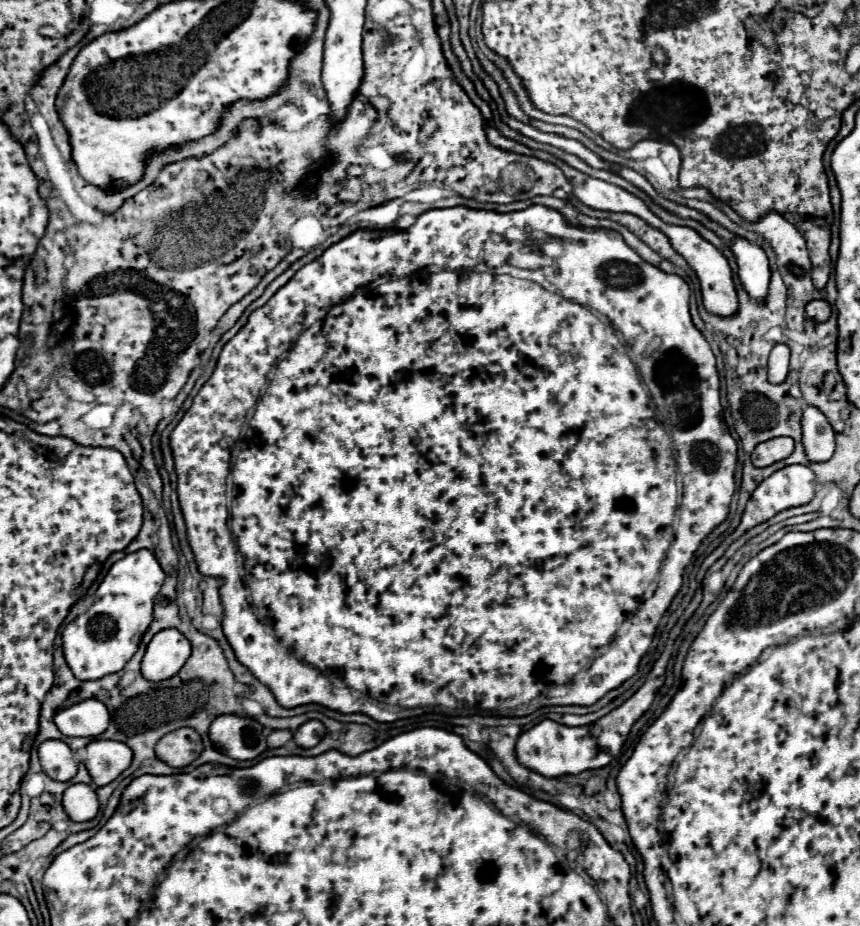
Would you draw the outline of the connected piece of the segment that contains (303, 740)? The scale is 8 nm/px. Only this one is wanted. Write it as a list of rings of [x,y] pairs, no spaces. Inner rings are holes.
[[[308,720],[306,724],[302,724],[296,732],[294,732],[294,742],[302,748],[314,748],[322,736],[326,734],[326,728],[322,722],[318,720]]]

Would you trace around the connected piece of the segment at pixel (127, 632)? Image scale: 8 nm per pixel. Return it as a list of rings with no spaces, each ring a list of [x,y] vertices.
[[[150,550],[126,554],[108,570],[104,582],[96,590],[94,604],[62,632],[64,658],[78,680],[98,680],[126,666],[152,622],[154,598],[162,582],[164,572]]]

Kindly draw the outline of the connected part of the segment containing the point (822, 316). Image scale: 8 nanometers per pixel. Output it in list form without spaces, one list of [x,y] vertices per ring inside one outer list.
[[[812,300],[806,304],[806,316],[814,322],[826,322],[830,318],[830,304],[826,300]]]

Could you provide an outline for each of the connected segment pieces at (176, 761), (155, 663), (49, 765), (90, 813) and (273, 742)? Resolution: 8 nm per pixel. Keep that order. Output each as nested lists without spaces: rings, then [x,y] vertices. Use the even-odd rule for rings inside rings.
[[[178,728],[156,744],[156,756],[172,768],[184,768],[192,764],[202,752],[200,734],[192,728]]]
[[[174,628],[158,632],[146,648],[142,660],[142,676],[152,682],[168,680],[184,666],[190,656],[190,642],[186,636]]]
[[[46,740],[38,748],[40,764],[52,780],[66,782],[76,776],[76,760],[72,750],[60,740]]]
[[[72,784],[64,792],[64,810],[74,822],[92,820],[98,814],[98,798],[92,786]]]
[[[272,730],[270,736],[268,736],[268,748],[280,748],[288,740],[292,740],[292,732],[290,730]]]

